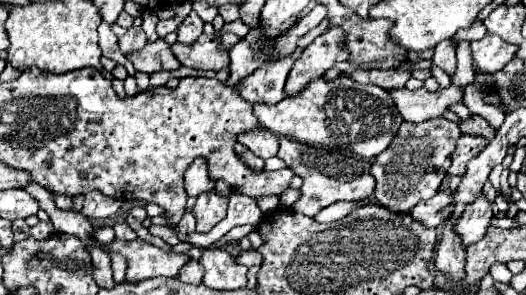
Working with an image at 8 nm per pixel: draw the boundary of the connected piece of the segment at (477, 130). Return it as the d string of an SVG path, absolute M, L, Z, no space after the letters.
M478 115L472 117L472 119L468 119L468 121L462 121L460 127L462 127L462 133L466 133L466 135L476 135L476 137L482 137L482 139L488 139L488 143L496 137L496 131L498 131L498 129L490 127L490 123L488 123L486 119L478 117Z

